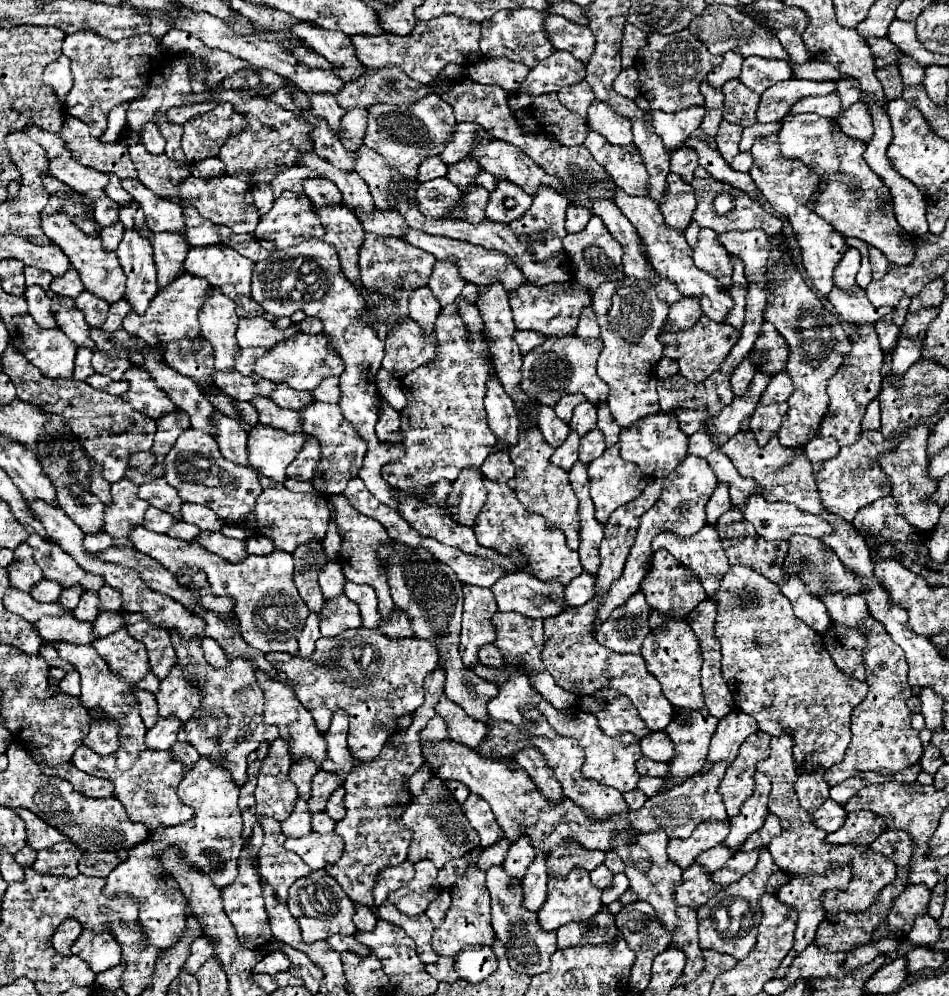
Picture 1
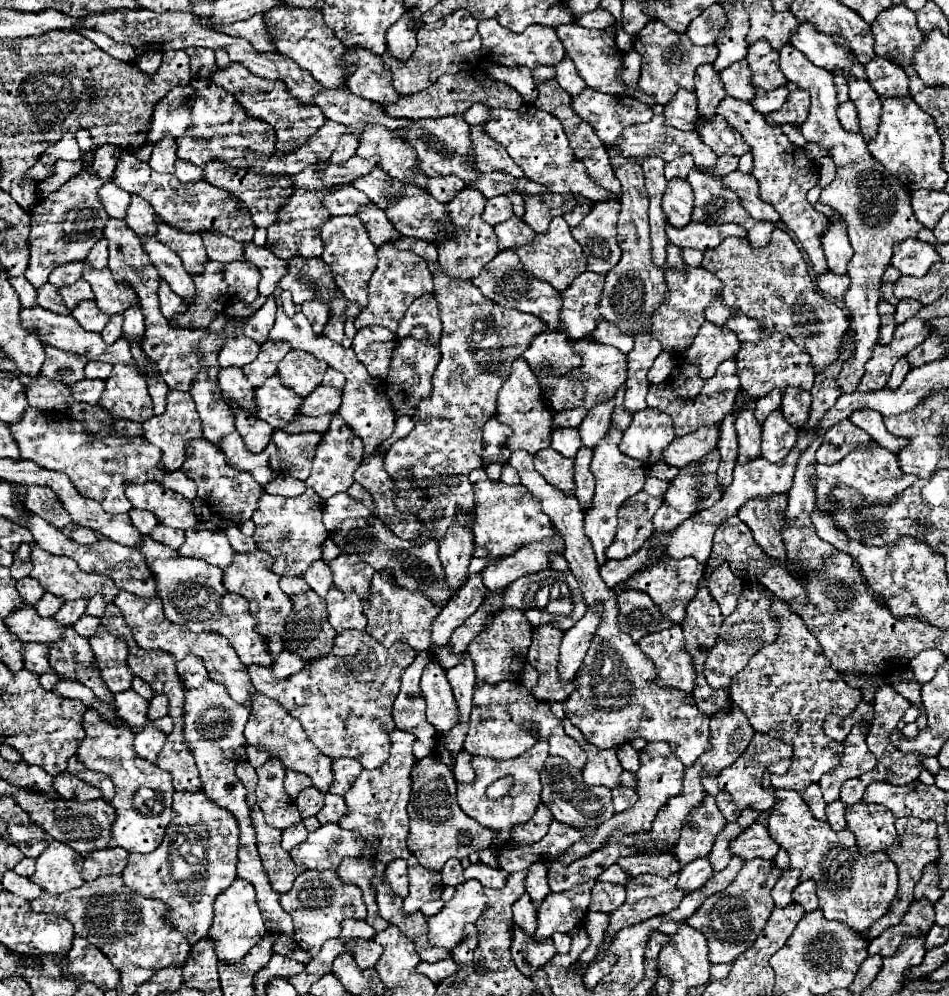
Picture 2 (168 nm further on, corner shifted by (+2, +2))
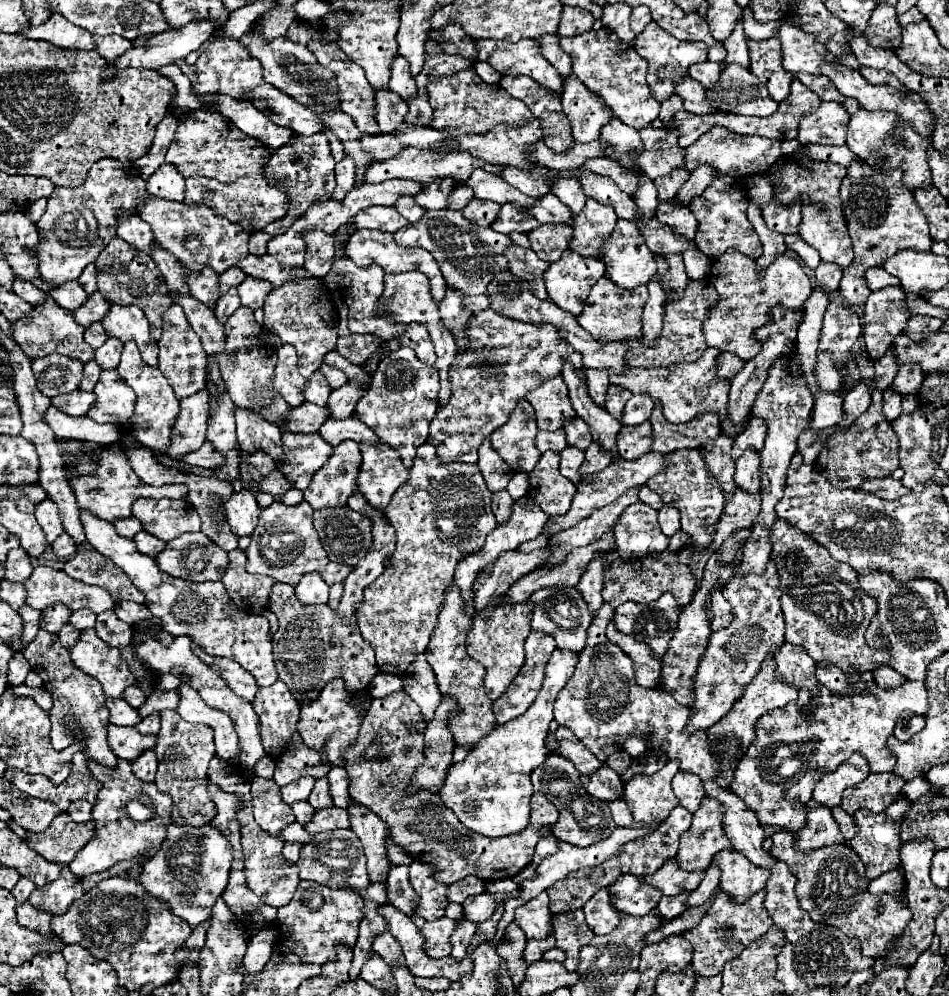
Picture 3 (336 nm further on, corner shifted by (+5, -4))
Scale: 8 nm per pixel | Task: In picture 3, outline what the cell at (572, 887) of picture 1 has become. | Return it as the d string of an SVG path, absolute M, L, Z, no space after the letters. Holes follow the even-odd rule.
M550 934L550 940L528 940L526 948L524 948L524 960L528 964L534 964L538 960L542 960L544 952L554 948L554 934Z

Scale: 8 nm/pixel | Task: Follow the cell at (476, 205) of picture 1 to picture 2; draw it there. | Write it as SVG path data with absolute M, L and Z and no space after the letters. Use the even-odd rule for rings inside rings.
M493 196L487 200L487 206L481 214L483 222L495 226L497 222L503 222L505 218L509 218L509 214L513 214L513 206L509 202L507 196Z

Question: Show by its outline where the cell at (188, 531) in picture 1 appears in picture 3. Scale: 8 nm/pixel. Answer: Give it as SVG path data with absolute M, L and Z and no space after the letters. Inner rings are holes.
M138 532L132 540L136 542L136 548L138 548L140 554L146 554L146 556L152 556L152 558L156 558L158 552L162 552L162 548L166 546L166 542L158 540L156 536L150 536L148 532Z

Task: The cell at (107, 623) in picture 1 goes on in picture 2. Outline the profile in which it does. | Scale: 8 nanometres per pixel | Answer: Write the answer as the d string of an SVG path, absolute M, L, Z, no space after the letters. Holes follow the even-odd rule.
M81 616L75 624L73 624L73 628L75 628L75 632L79 634L79 636L85 636L85 638L91 638L95 632L97 632L97 626L99 626L101 622L99 622L99 618L93 618L93 616Z

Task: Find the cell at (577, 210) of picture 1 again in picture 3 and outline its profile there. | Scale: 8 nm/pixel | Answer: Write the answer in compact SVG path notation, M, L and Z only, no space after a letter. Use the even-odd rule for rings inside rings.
M562 170L556 176L558 180L552 186L552 194L556 194L576 216L576 212L582 210L586 204L586 194L582 190L582 184L578 184L580 180L572 170Z

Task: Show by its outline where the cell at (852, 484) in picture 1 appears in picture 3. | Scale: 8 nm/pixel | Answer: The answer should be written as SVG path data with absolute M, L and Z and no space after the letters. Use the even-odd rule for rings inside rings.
M890 476L882 478L882 480L864 480L862 490L872 492L872 494L884 498L884 500L896 500L896 498L900 498L900 496L910 492L900 480L894 480Z

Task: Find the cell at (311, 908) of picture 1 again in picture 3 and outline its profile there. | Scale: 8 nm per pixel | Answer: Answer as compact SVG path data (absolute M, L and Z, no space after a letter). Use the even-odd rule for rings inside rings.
M300 880L298 890L294 892L294 898L278 908L278 938L282 944L286 944L302 962L308 964L324 964L328 960L336 960L336 946L348 946L354 948L356 938L358 938L358 924L364 918L364 900L360 898L358 892L348 890L332 890L326 888L324 884L314 884L308 880Z

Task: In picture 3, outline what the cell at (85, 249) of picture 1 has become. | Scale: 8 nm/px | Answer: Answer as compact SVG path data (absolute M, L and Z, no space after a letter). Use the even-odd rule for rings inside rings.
M112 306L102 326L108 336L118 338L122 342L134 340L144 364L158 368L158 346L152 346L152 338L148 332L148 318L138 306Z

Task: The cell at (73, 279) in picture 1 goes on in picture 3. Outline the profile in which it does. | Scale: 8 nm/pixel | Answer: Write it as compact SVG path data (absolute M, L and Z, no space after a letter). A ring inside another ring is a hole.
M94 292L84 304L84 308L78 308L78 312L72 312L72 314L80 326L88 328L94 322L102 322L108 310L110 310L110 302L100 292Z

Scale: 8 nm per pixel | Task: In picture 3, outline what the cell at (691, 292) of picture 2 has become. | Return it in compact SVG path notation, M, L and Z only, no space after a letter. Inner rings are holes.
M710 278L690 280L682 300L666 304L664 328L662 328L662 336L660 336L658 344L654 348L642 348L642 340L630 340L626 362L630 366L640 366L640 368L660 368L660 366L672 366L678 362L698 360L702 356L702 352L708 348L704 334L702 334L702 324L710 318L710 310L718 304L718 300L720 300L718 292L716 292L714 284L710 284Z

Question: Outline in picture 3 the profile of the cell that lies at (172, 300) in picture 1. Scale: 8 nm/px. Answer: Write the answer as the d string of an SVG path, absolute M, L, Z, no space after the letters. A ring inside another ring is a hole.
M234 266L234 268L226 270L224 274L220 274L220 288L222 288L222 292L220 292L220 294L228 292L232 286L242 284L242 282L244 282L244 278L246 278L246 274L244 274L244 270L242 270L242 268L238 268L238 266Z

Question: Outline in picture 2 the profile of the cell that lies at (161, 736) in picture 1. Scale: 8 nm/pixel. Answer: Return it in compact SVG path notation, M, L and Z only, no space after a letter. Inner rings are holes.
M149 722L137 736L135 736L135 752L141 758L147 758L149 762L157 760L157 754L161 752L163 744L167 740L167 734L161 732L153 722Z

